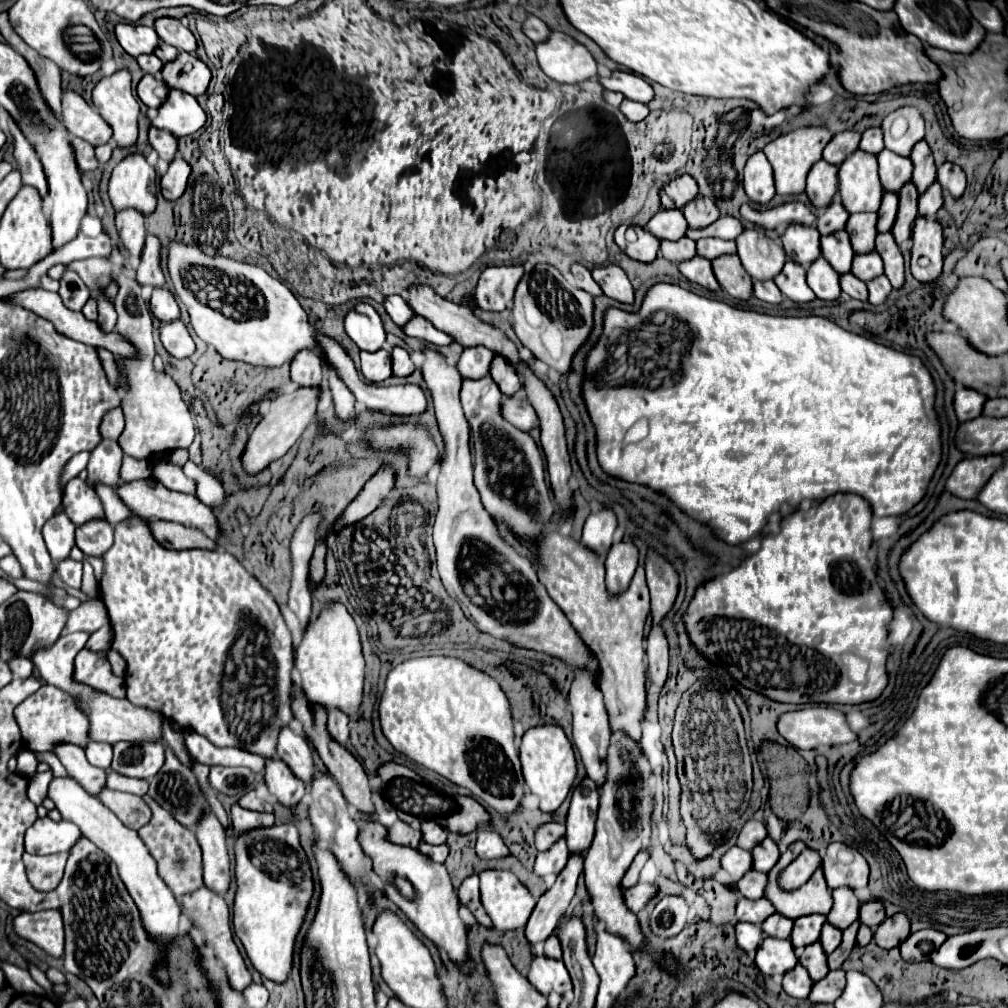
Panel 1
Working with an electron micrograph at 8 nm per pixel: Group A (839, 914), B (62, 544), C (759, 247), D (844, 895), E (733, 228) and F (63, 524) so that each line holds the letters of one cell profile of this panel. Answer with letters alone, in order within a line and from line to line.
A D
B F
C
E

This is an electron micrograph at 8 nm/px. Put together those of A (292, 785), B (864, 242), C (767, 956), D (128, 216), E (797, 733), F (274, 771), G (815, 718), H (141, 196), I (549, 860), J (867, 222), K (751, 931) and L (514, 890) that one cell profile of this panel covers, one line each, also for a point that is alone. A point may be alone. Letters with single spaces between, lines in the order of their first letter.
A F
B J
C
D
E G
H
I
K
L

